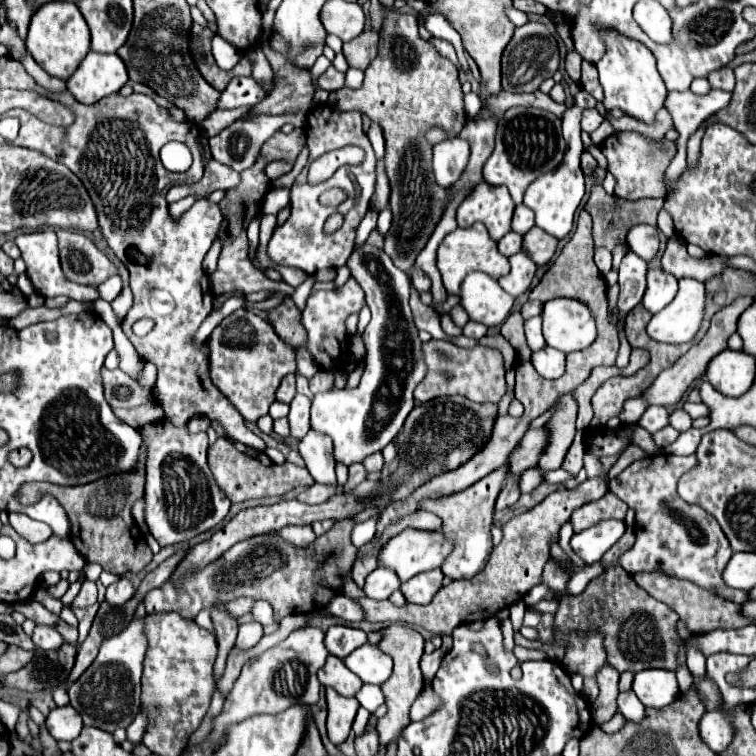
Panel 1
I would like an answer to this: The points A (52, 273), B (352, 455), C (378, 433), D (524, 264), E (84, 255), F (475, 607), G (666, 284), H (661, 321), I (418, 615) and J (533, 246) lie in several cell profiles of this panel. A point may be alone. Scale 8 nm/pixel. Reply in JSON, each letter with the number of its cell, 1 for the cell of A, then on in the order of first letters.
{"A":1,"B":2,"C":2,"D":3,"E":4,"F":5,"G":6,"H":7,"I":5,"J":8}

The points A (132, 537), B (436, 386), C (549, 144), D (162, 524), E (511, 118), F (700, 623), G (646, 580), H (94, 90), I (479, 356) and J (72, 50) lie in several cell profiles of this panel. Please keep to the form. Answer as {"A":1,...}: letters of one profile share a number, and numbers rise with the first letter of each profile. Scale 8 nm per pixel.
{"A":1,"B":2,"C":3,"D":4,"E":3,"F":5,"G":5,"H":6,"I":2,"J":7}

